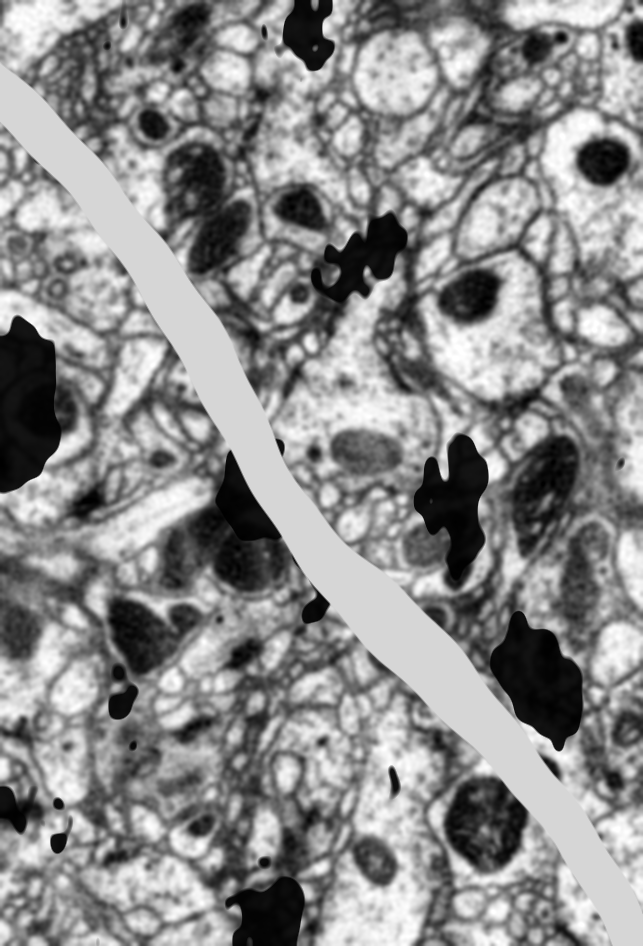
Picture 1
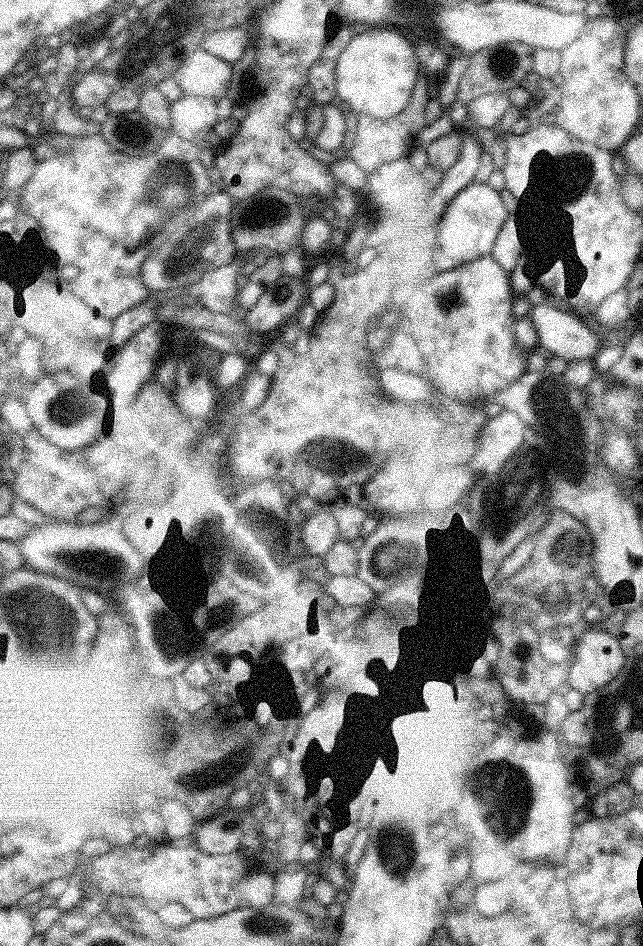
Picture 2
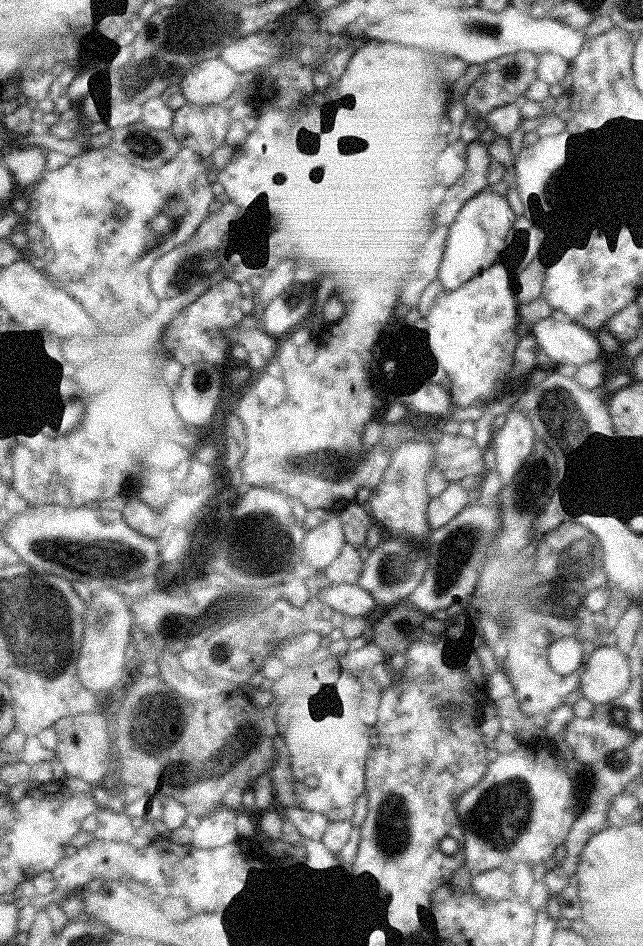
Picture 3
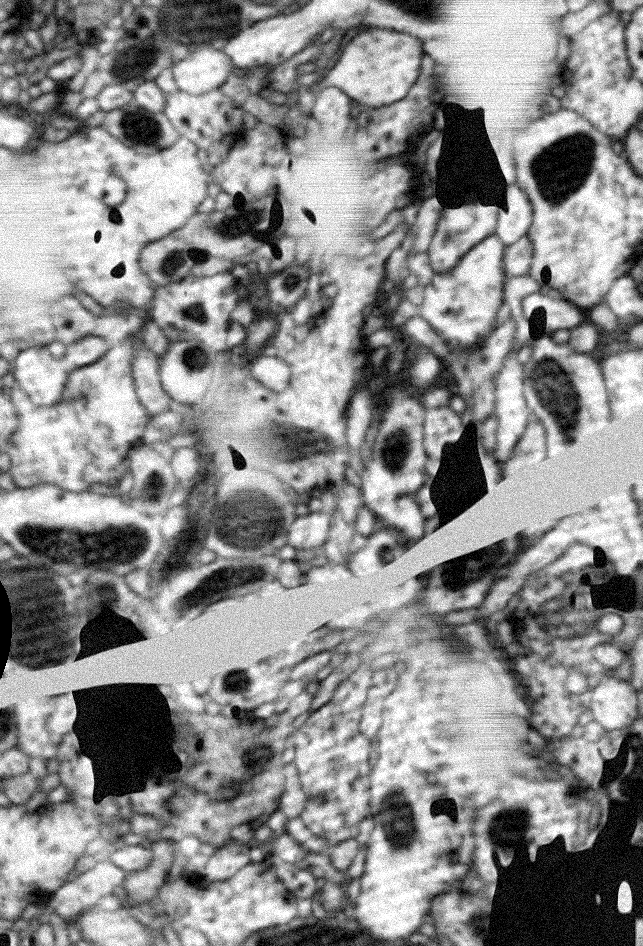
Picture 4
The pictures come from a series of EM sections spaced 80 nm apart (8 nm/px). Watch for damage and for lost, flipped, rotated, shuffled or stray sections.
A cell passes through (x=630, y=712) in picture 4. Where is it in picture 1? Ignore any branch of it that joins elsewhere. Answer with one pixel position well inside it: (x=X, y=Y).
(x=620, y=647)

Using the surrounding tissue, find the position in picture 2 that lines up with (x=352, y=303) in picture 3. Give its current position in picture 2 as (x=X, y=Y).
(x=345, y=295)

